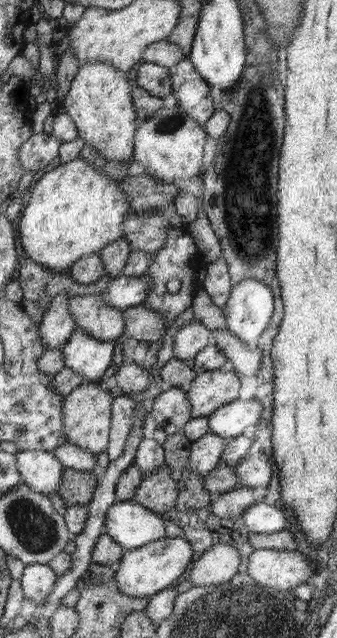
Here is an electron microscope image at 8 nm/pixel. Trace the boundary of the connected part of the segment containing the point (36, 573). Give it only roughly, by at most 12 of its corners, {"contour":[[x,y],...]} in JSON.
{"contour":[[36,563],[19,581],[25,598],[40,606],[57,574]]}

